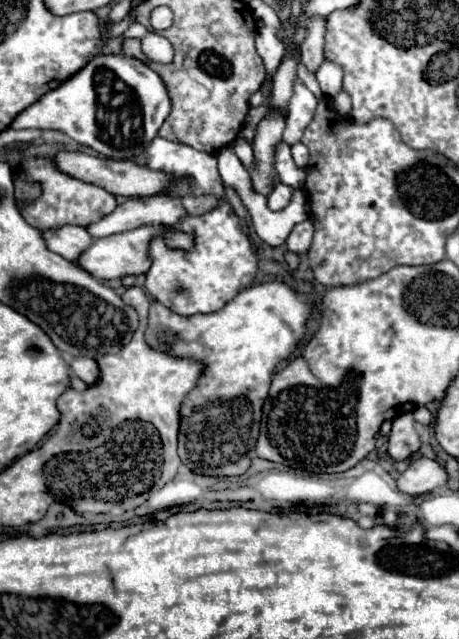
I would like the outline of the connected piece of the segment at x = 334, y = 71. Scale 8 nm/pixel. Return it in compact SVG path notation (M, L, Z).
M323 61L323 65L319 67L319 71L315 73L319 85L321 85L321 91L325 93L325 97L333 99L339 91L341 91L341 79L343 79L343 71L339 65L335 63L329 63L329 61Z

